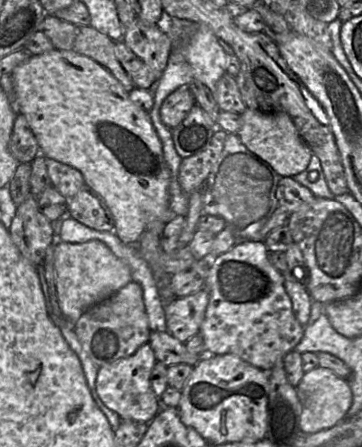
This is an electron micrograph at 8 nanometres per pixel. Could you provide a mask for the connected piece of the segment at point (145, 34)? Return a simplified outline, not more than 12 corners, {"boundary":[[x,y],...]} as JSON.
{"boundary":[[135,18],[122,41],[155,72],[155,92],[172,49],[159,25]]}

